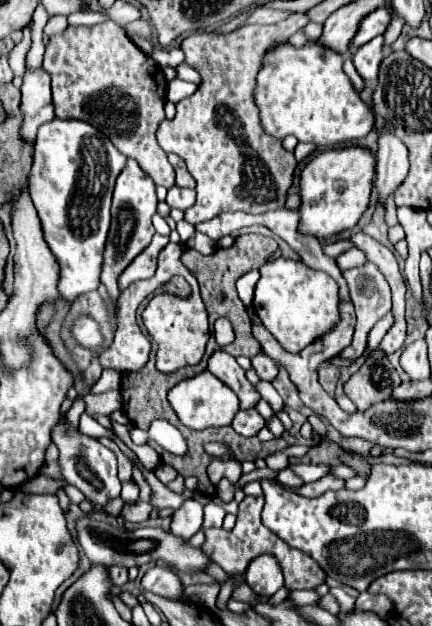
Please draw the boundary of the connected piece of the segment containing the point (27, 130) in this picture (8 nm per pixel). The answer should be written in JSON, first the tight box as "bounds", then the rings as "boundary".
{"bounds":[18,69,54,145],"boundary":[[[44,69],[40,71],[26,71],[24,83],[22,83],[22,125],[18,131],[18,137],[32,145],[36,131],[40,125],[54,119],[54,107],[50,97],[50,77]]]}

